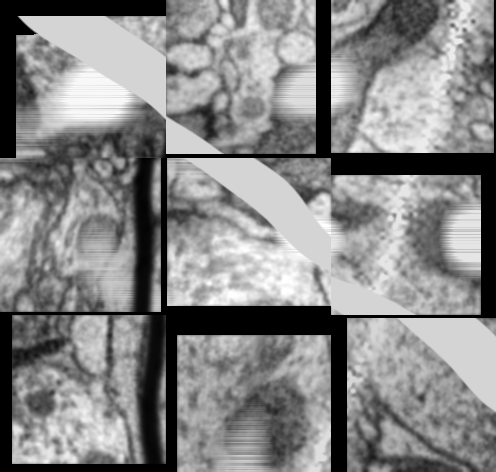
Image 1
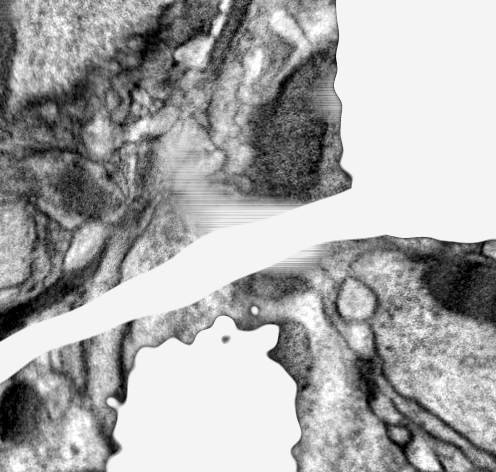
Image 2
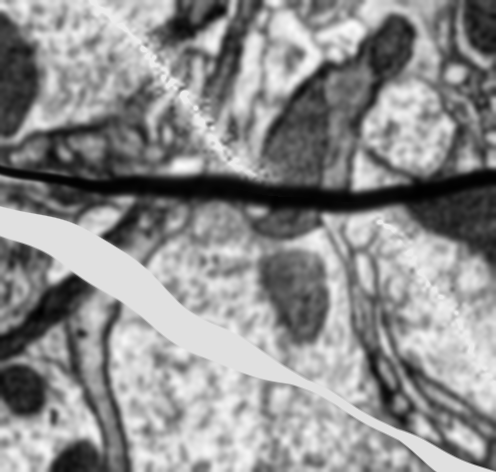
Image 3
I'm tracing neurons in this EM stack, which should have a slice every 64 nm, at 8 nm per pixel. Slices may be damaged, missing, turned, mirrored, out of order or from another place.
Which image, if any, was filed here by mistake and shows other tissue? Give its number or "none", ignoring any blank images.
none

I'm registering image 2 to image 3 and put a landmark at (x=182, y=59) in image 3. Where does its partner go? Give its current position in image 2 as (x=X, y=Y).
(x=164, y=64)

